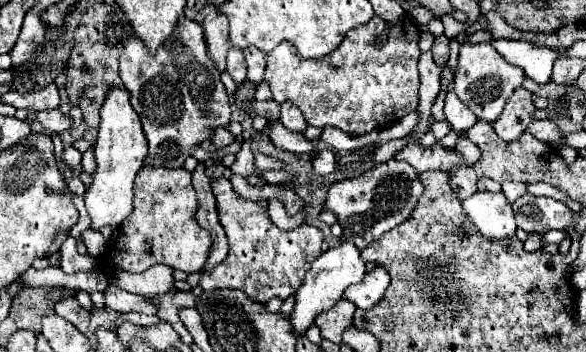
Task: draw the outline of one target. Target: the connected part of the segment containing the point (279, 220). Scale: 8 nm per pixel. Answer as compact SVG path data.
M276 198L268 200L268 214L272 222L281 229L293 229L304 223L303 214L289 216Z

